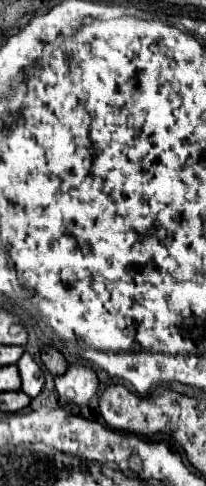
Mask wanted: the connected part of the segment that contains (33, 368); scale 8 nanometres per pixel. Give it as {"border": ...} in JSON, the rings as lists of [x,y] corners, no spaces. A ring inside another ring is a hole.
{"border":[[[23,353],[17,367],[19,367],[19,373],[21,373],[21,381],[23,381],[21,391],[25,391],[25,395],[35,399],[39,395],[39,391],[43,389],[43,383],[45,383],[43,371],[39,369],[39,365],[33,361],[33,357],[29,353]]]}

